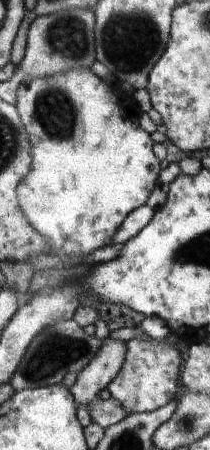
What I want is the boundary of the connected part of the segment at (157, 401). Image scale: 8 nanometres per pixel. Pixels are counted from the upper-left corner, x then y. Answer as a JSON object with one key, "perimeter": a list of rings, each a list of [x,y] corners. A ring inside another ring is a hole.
{"perimeter":[[[173,334],[163,339],[163,343],[149,343],[149,341],[131,340],[126,343],[126,358],[119,373],[106,385],[111,398],[116,399],[127,414],[151,413],[159,407],[167,405],[171,400],[177,399],[179,389],[180,373],[183,364],[181,352],[175,348],[170,340],[175,340]]]}

